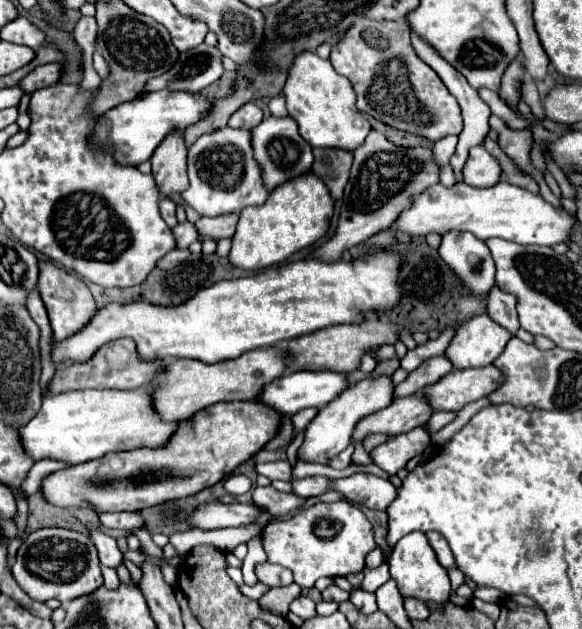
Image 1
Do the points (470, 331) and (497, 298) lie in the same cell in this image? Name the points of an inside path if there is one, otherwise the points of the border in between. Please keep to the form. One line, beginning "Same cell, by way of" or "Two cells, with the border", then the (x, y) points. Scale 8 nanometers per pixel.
Two cells, with the border (487, 313), (489, 318), (493, 319), (493, 322), (508, 330), (512, 335)

